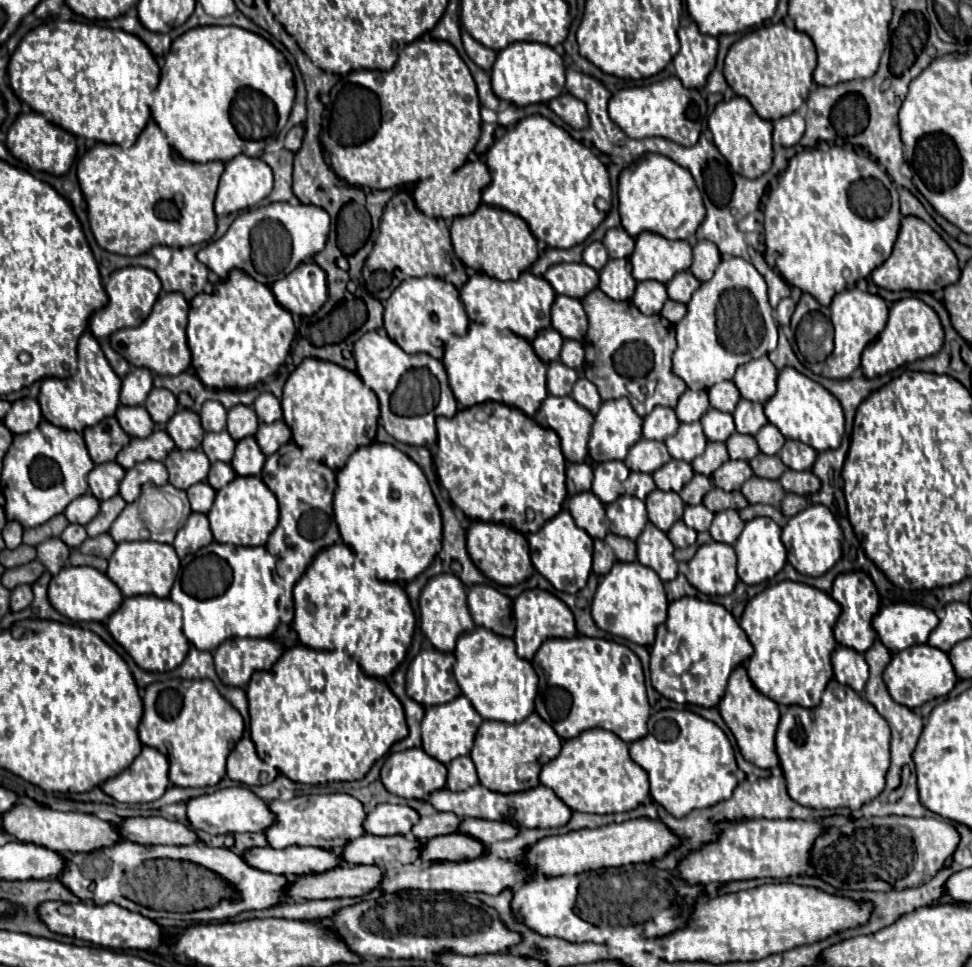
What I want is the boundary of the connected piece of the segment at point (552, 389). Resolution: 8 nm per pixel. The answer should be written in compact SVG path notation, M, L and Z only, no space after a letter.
M560 360L548 364L548 392L552 396L570 394L576 380L578 380L578 374L574 368L568 368Z

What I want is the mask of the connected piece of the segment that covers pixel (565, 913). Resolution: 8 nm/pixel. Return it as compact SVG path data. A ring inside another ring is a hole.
M536 876L528 880L524 886L520 886L514 892L512 910L520 922L524 922L528 928L536 930L542 936L558 936L568 942L596 942L604 944L610 942L610 928L612 926L594 926L586 920L582 920L576 914L576 896L578 896L580 876Z

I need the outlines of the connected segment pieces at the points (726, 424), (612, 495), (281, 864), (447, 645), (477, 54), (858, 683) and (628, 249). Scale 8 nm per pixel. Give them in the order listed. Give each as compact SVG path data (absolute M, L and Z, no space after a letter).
M710 408L704 416L702 416L702 426L704 426L704 434L708 440L712 442L726 442L728 436L736 430L734 428L734 420L732 414L728 412L720 412L716 408Z
M600 462L594 466L594 482L592 482L592 492L604 502L610 504L618 496L624 494L624 480L628 478L630 470L626 468L624 462Z
M272 846L252 848L246 852L244 860L264 872L296 876L296 874L320 874L320 870L334 870L336 866L344 864L334 850L320 850L320 848L304 848L304 846L290 846L284 850L276 850Z
M438 574L436 578L428 580L428 586L424 586L420 594L420 626L428 640L434 644L434 648L444 652L454 650L456 640L462 632L470 632L476 628L466 604L466 586L460 582L458 576Z
M462 32L462 42L464 42L464 50L470 56L470 60L476 66L480 66L482 70L490 72L490 68L492 68L492 64L496 60L496 52L492 48L486 48L484 44L476 42L468 32Z
M838 646L832 652L832 668L834 678L840 684L846 684L856 692L864 690L864 684L868 680L868 664L860 652L846 646Z
M620 226L610 228L602 242L604 242L610 258L628 258L634 250L634 238Z

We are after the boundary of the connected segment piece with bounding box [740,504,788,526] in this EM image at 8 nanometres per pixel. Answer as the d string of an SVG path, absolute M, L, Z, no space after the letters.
M750 504L750 506L746 506L744 510L740 510L740 518L746 522L746 520L752 520L752 518L756 518L756 516L768 516L768 518L772 518L778 526L784 526L786 522L788 522L788 518L784 518L784 514L778 510L778 508L774 508L774 506L768 506L768 504Z

